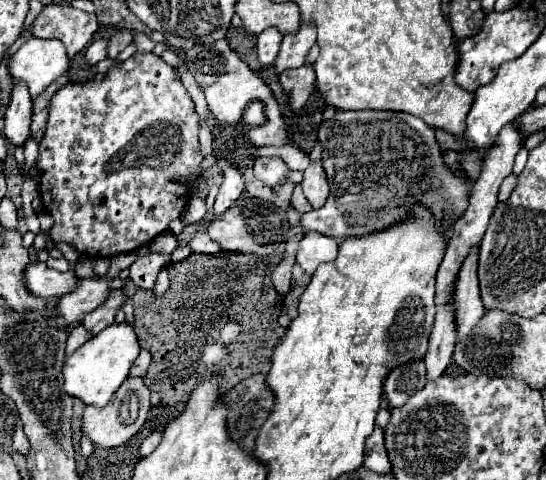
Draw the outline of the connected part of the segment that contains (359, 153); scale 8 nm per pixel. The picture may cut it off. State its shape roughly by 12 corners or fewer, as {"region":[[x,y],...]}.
{"region":[[390,110],[322,122],[330,196],[304,230],[370,234],[422,202],[452,226],[472,182]]}

